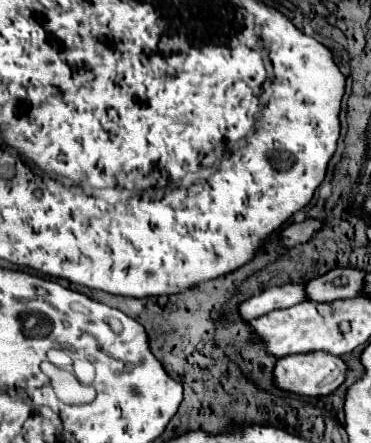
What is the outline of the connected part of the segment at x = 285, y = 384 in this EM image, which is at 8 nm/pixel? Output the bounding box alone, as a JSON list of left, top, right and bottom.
[272,353,348,397]

